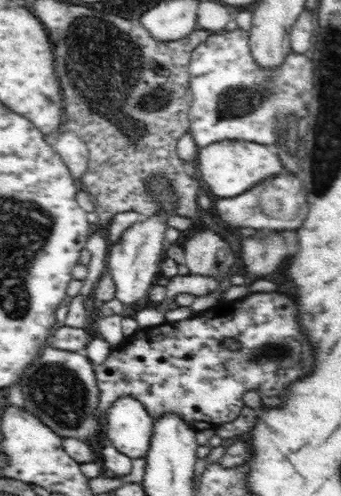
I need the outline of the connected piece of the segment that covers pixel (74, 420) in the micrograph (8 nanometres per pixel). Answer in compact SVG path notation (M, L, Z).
M49 345L38 359L28 367L20 379L26 410L34 413L45 426L50 427L60 437L74 437L88 441L98 431L98 419L94 407L100 405L94 363L84 353L71 353L57 350Z

